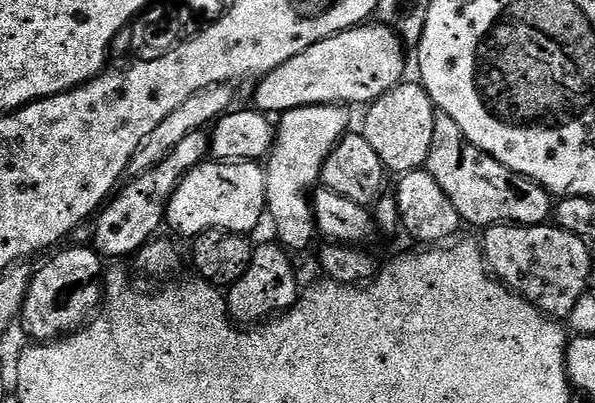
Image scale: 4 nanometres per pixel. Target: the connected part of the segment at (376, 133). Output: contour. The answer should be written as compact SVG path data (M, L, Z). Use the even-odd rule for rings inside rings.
M408 79L386 91L367 106L362 132L374 146L378 159L382 159L389 174L403 175L427 166L430 143L434 143L434 123L437 108L424 86Z

